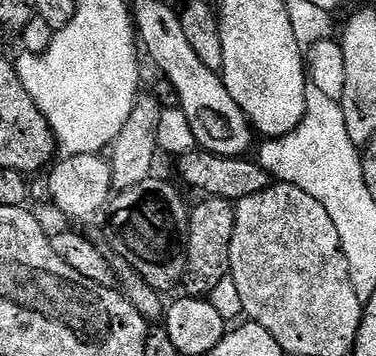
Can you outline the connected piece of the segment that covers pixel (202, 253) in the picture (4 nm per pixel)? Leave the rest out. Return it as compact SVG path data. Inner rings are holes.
M205 197L189 211L189 238L187 239L187 267L181 280L184 292L190 297L208 298L219 283L229 276L231 235L235 231L234 202L218 197Z

